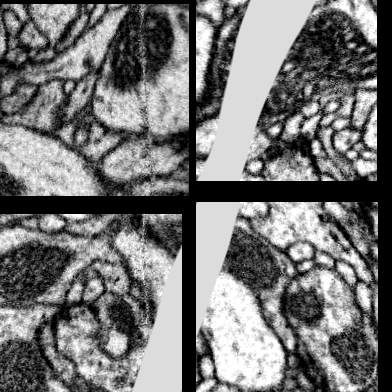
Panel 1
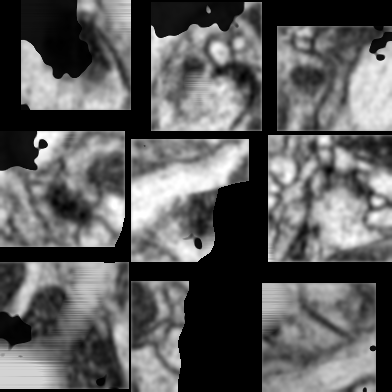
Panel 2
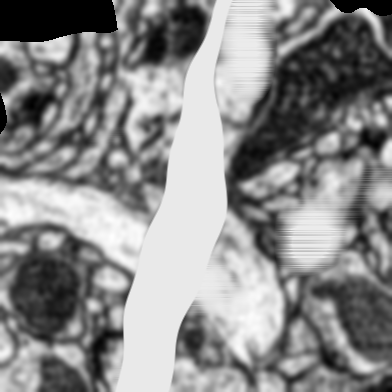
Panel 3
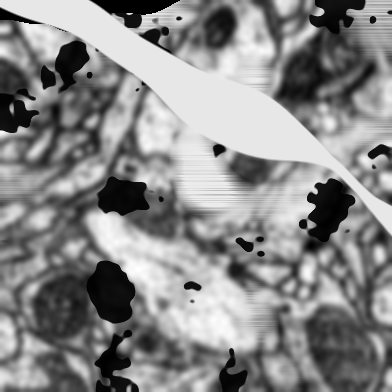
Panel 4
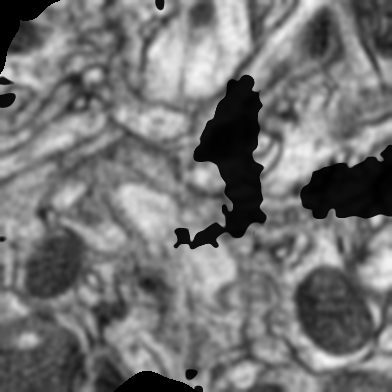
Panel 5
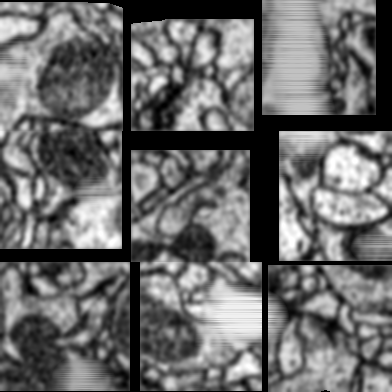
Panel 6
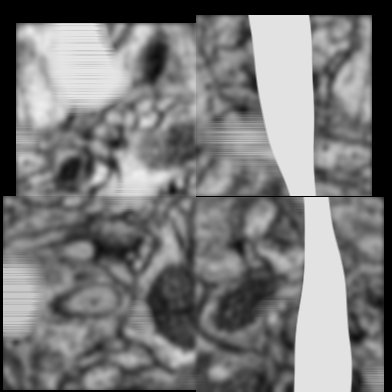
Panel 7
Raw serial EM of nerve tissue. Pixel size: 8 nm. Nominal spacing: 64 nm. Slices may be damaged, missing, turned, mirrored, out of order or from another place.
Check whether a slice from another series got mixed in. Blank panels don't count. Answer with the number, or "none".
6

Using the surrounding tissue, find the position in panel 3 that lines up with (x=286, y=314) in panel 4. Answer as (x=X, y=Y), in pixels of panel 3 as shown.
(x=308, y=288)

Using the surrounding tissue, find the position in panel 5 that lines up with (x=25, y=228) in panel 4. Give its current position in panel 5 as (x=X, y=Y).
(x=20, y=183)

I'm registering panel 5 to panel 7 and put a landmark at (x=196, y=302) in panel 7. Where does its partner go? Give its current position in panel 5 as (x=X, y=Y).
(x=11, y=266)

